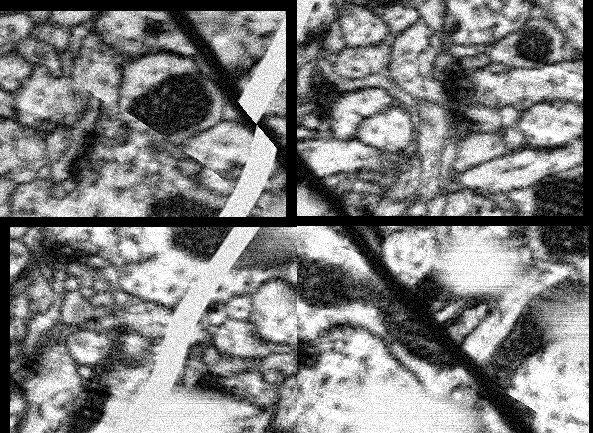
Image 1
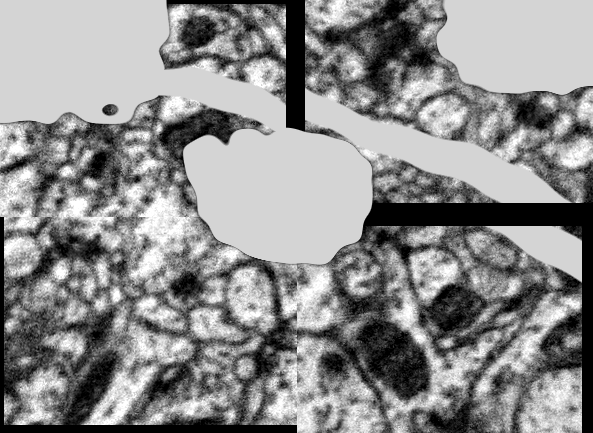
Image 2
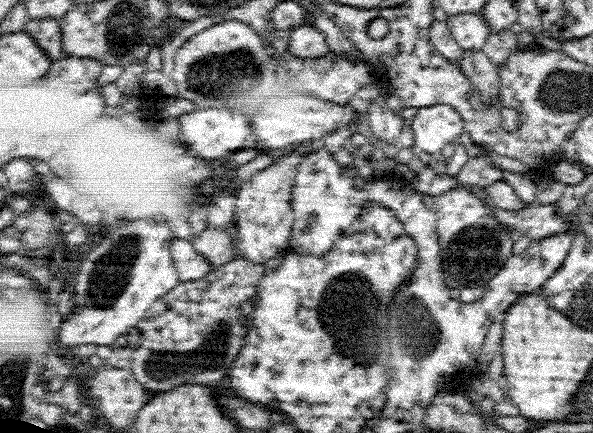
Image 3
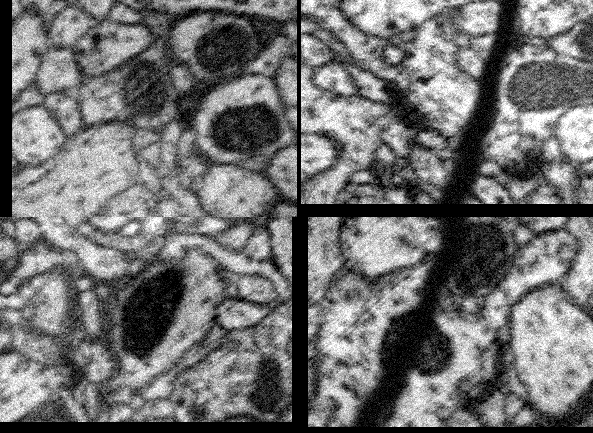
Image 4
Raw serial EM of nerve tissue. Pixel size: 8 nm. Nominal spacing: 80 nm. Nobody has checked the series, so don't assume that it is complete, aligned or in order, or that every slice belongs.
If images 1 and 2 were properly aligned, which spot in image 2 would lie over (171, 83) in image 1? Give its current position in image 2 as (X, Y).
(203, 116)

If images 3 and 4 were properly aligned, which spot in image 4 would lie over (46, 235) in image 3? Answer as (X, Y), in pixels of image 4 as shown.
(65, 291)

